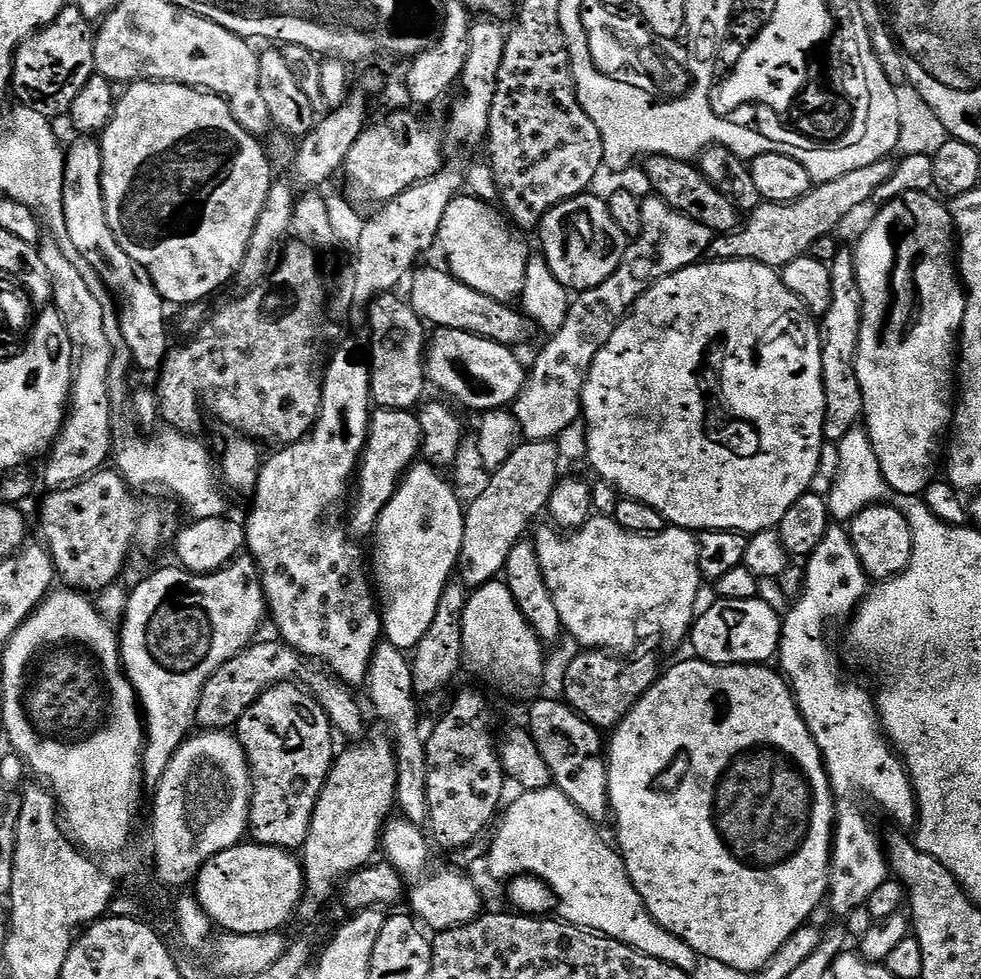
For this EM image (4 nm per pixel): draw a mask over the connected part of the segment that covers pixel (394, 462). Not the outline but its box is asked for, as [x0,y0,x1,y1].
[351,408,420,538]

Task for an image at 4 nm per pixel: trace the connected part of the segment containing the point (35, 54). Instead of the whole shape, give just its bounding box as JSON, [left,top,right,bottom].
[11,6,96,118]

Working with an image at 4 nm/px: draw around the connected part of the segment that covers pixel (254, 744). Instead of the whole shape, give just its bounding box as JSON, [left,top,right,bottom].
[234,683,334,850]

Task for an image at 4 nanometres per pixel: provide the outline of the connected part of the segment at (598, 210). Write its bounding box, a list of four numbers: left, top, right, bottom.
[538,194,626,294]

